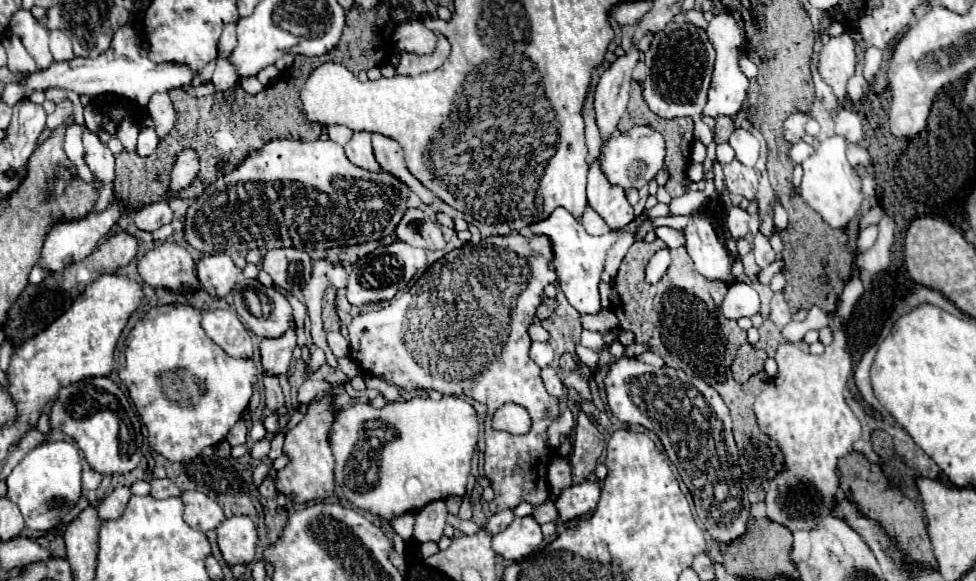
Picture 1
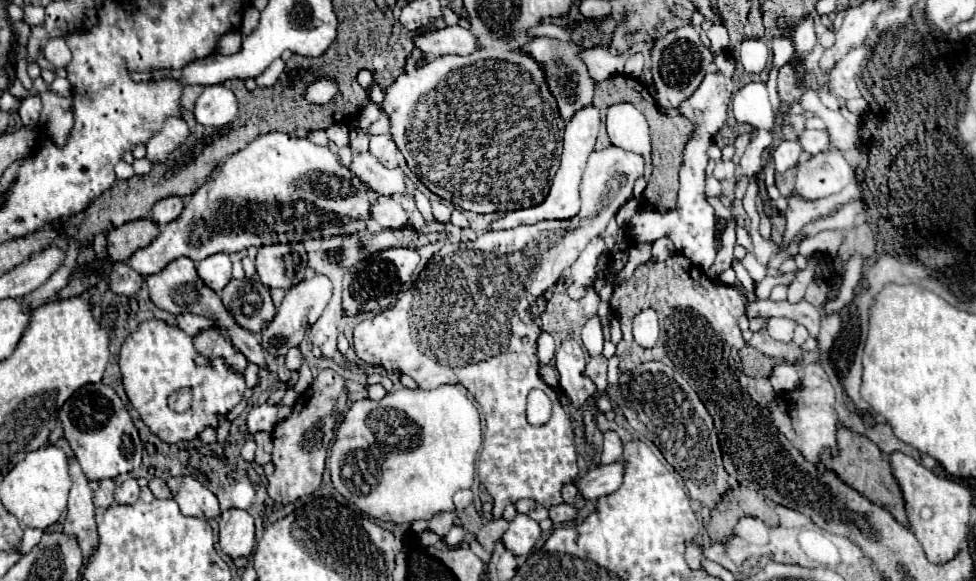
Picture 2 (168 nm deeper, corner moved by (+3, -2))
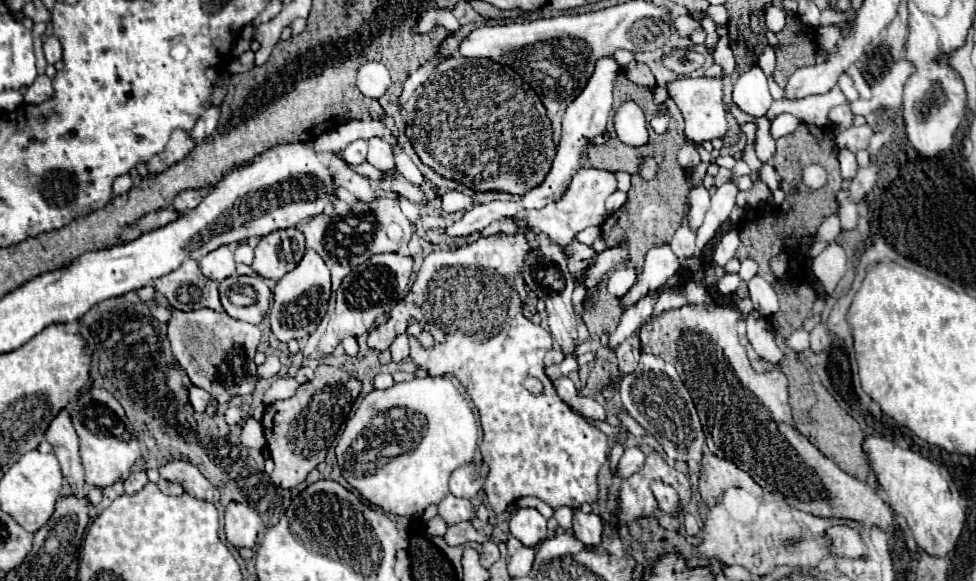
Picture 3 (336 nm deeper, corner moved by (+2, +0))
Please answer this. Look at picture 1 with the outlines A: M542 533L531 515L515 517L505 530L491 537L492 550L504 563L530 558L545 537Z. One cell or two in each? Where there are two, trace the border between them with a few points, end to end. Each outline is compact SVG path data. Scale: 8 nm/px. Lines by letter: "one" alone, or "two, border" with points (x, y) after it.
A: one

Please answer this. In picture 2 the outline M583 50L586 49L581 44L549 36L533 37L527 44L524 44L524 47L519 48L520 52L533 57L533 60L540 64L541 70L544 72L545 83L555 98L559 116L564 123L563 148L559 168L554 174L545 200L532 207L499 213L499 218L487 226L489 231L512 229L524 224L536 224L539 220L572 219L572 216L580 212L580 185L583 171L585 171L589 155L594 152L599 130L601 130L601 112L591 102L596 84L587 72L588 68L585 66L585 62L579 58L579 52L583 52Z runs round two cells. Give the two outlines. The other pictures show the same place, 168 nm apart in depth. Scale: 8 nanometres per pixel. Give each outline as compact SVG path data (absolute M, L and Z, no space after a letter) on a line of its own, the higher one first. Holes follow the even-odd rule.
M549 36L533 37L527 44L524 44L524 47L519 48L520 52L528 54L537 61L537 64L540 64L541 70L544 72L545 83L555 98L563 123L571 120L577 110L591 104L594 97L596 84L587 72L585 62L579 58L579 52L583 52L583 50L586 49L581 44Z
M591 103L577 110L571 120L564 123L560 165L556 170L556 174L554 174L545 200L541 204L536 204L532 207L499 213L499 218L493 220L487 226L488 230L501 231L503 229L512 229L524 224L536 224L539 220L572 219L572 216L578 214L580 212L582 175L589 155L591 155L591 152L594 152L594 146L599 137L599 130L601 130L601 112L595 104Z

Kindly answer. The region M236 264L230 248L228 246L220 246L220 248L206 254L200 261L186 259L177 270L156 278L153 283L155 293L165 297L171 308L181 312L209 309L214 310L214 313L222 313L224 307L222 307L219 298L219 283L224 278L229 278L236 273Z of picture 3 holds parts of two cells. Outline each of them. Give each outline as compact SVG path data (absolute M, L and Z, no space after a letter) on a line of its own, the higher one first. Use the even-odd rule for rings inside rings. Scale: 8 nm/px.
M220 246L199 261L202 274L218 283L236 273L236 264L233 252L228 246Z
M186 259L184 263L153 283L155 293L165 297L170 307L181 312L209 309L222 313L219 283L202 274L199 261Z

